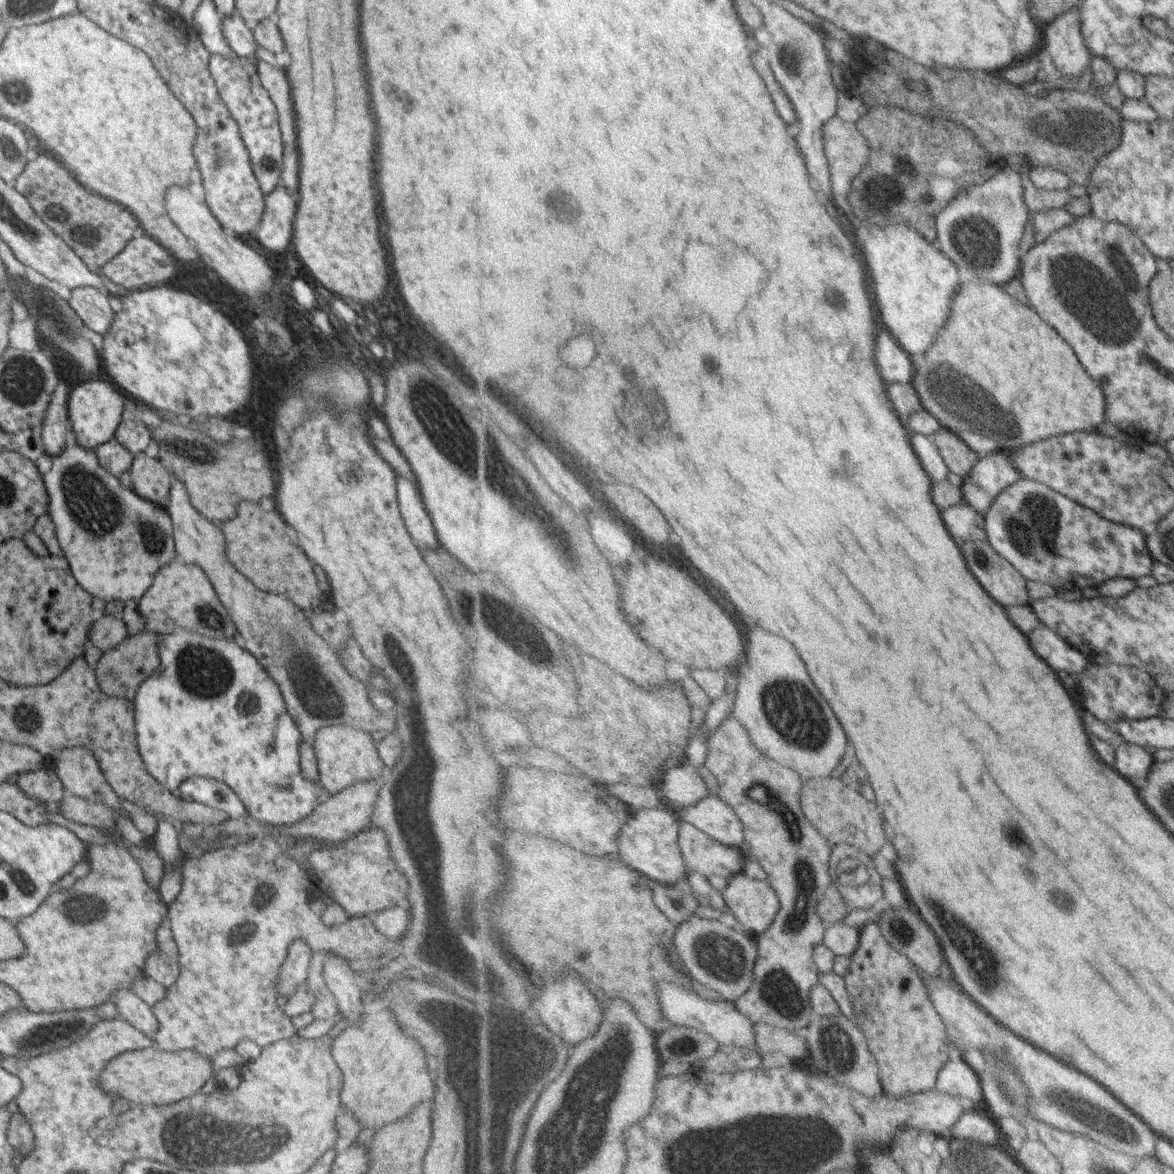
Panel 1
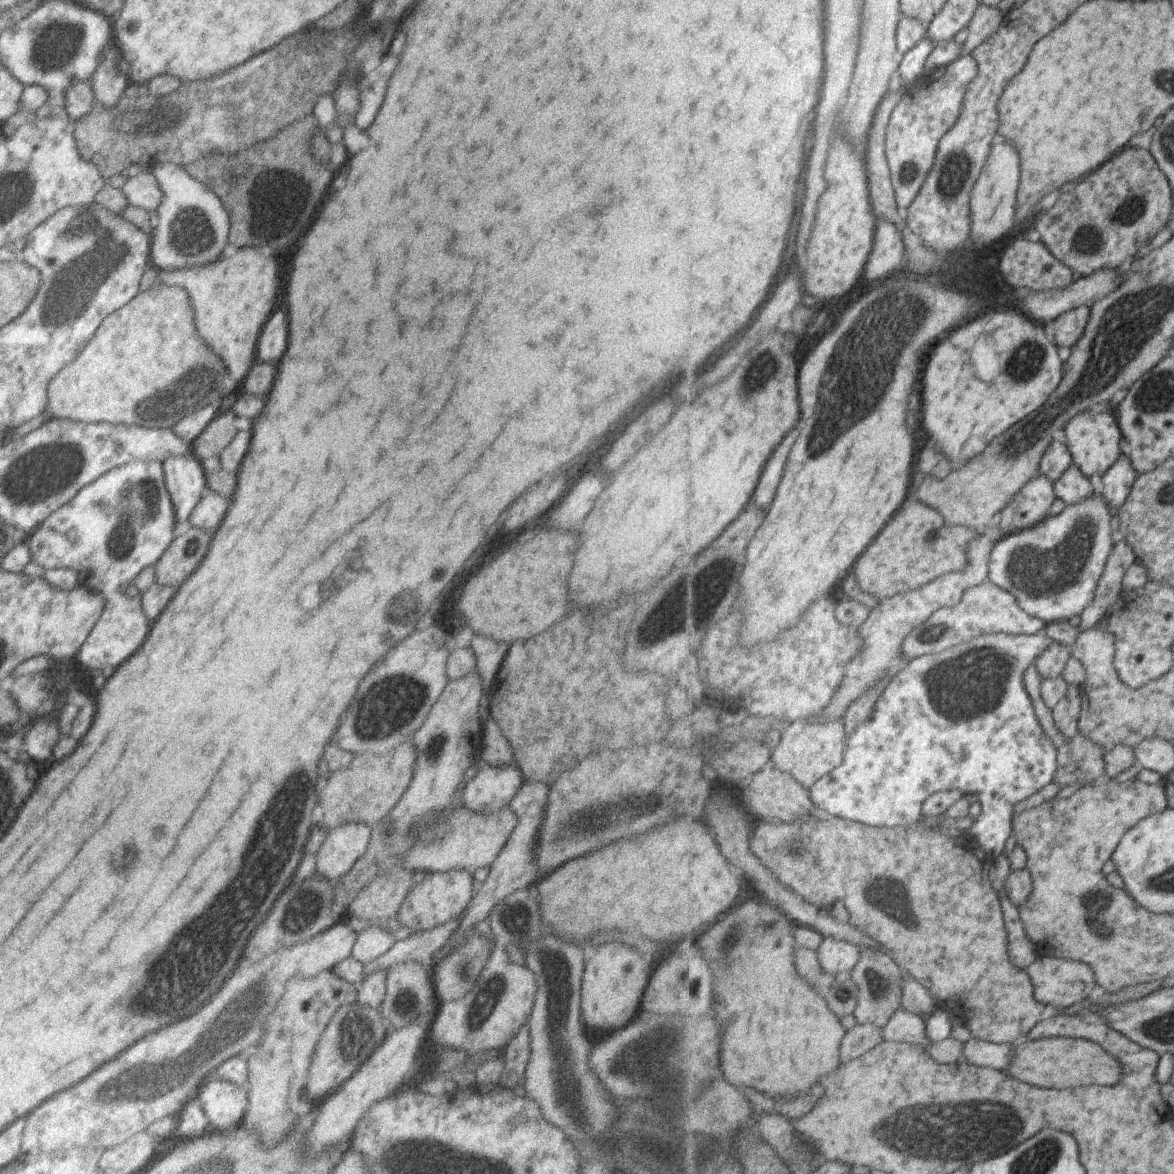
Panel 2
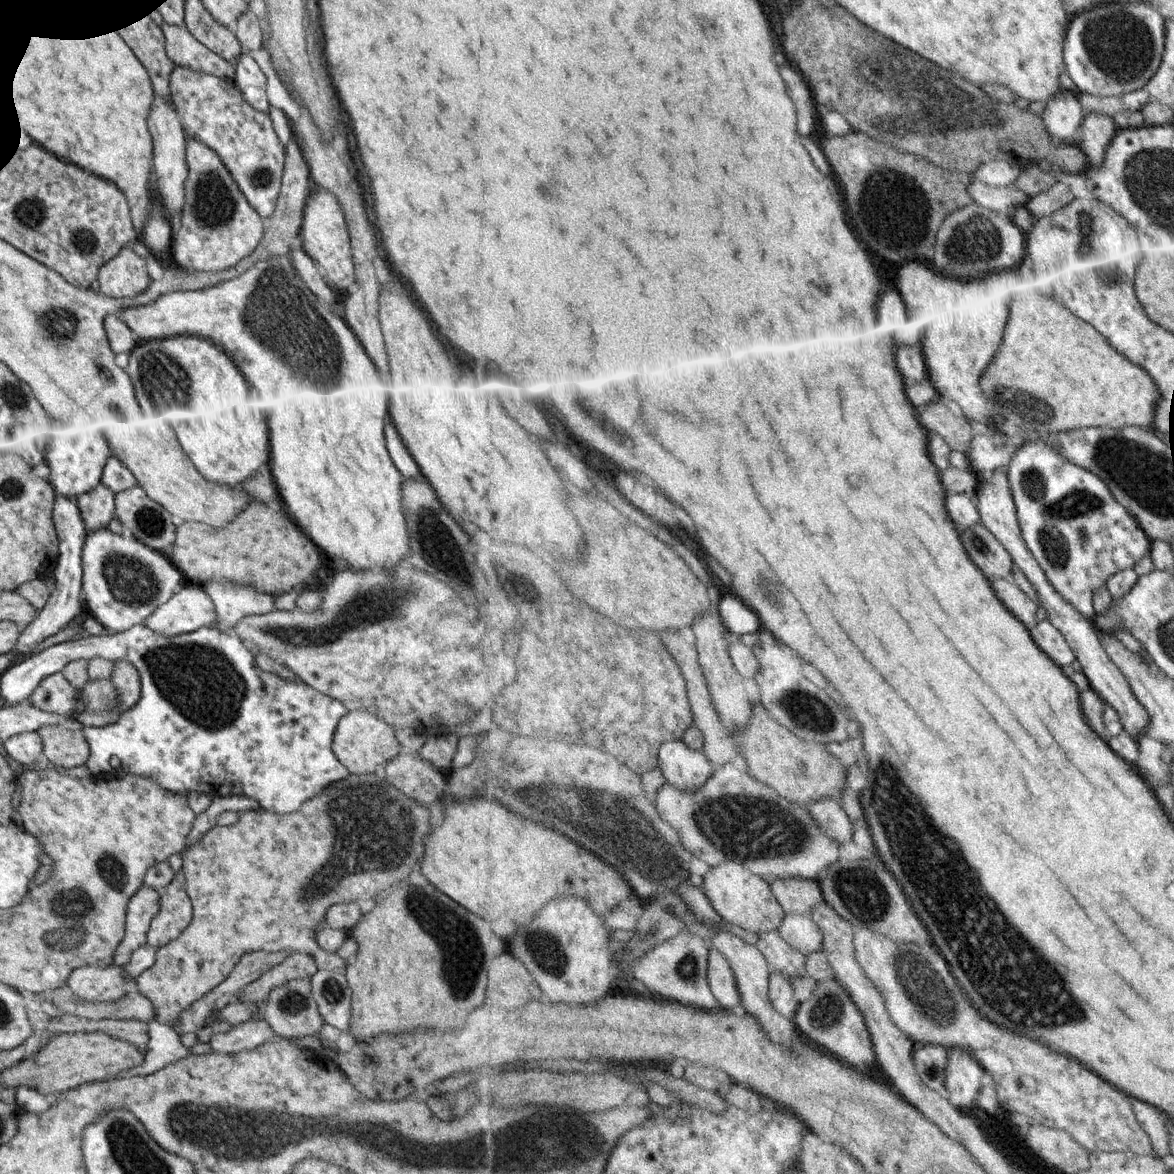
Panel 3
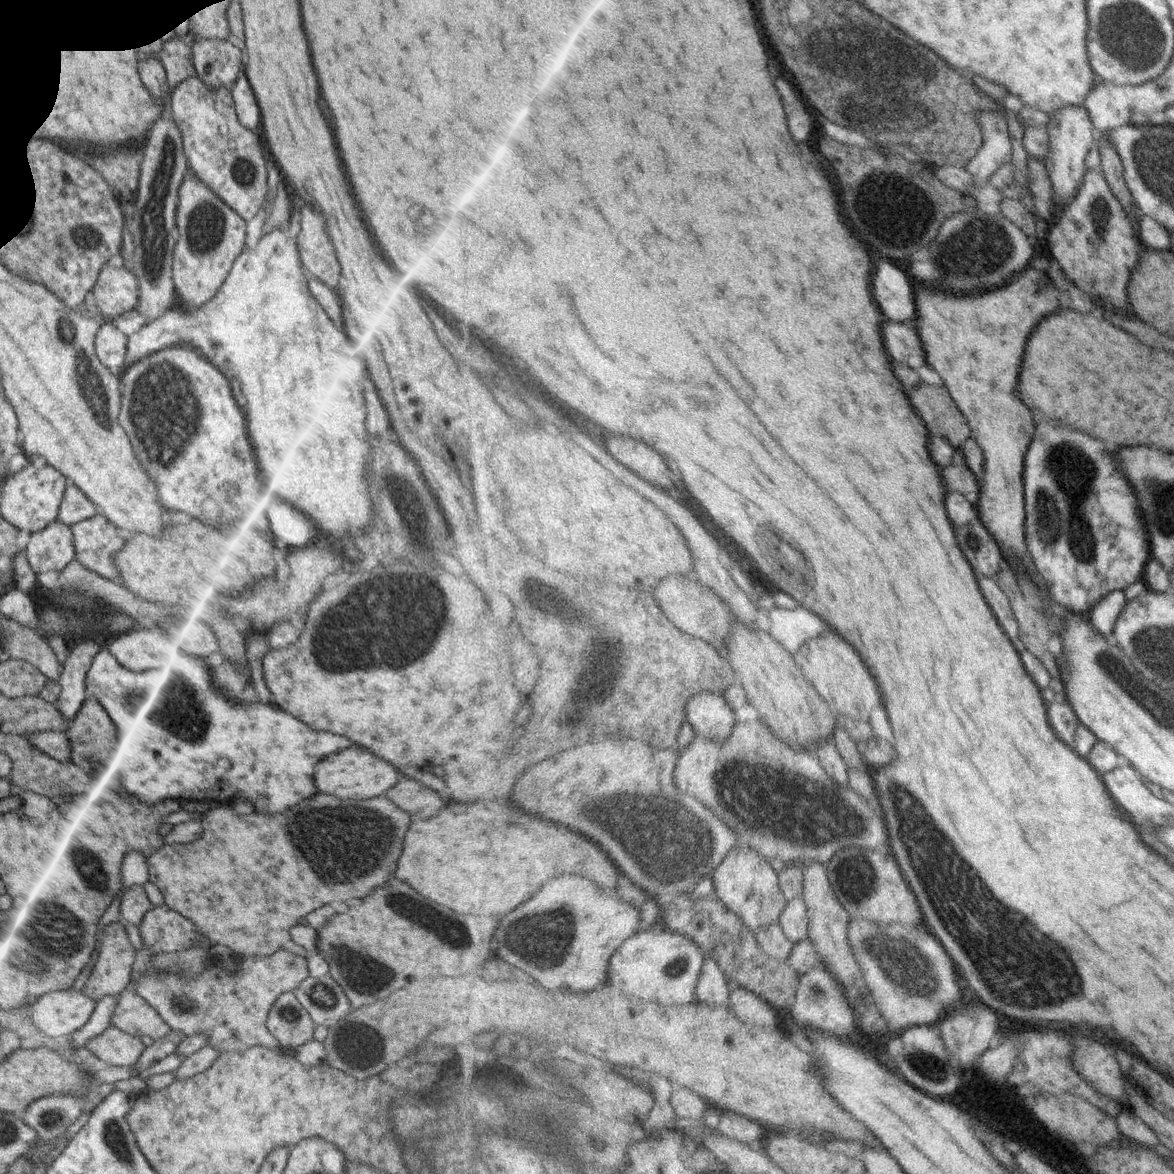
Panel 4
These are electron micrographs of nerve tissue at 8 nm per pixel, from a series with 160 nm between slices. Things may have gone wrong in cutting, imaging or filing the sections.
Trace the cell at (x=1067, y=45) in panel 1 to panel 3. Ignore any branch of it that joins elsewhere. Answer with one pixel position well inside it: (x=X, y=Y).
(x=1064, y=116)

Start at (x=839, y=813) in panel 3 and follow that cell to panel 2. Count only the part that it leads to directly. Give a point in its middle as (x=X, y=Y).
(x=345, y=844)

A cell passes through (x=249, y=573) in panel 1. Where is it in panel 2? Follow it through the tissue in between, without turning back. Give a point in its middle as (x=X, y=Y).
(x=900, y=560)

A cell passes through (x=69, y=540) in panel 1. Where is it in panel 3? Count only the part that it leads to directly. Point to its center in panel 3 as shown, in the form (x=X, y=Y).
(x=123, y=581)

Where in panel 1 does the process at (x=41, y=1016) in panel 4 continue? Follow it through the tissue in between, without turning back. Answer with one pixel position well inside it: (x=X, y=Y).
(x=131, y=1009)

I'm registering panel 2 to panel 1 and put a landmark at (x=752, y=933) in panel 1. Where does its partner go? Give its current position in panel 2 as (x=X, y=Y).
(x=441, y=935)

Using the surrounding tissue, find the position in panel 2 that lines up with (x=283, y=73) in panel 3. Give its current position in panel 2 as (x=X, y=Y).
(x=885, y=72)

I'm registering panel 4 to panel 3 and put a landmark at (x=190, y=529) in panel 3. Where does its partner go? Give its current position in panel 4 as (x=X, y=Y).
(x=153, y=550)

